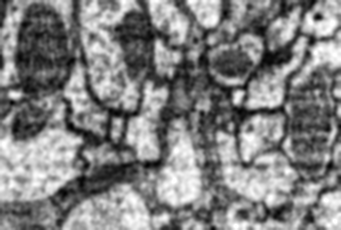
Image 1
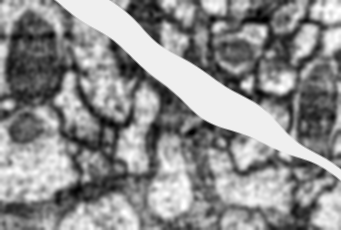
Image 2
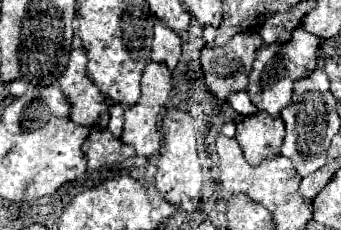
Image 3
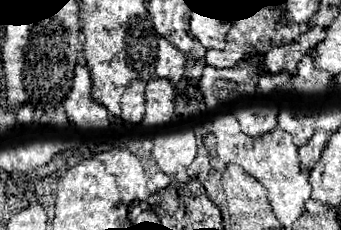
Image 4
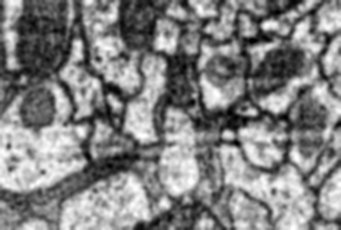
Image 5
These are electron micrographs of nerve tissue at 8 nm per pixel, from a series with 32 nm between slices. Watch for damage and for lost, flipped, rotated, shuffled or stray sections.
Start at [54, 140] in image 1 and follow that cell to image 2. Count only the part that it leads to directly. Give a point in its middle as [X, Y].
[33, 158]

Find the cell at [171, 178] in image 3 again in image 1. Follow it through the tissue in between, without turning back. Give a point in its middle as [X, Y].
[179, 184]

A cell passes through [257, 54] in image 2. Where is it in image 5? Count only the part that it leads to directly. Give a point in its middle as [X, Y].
[222, 68]

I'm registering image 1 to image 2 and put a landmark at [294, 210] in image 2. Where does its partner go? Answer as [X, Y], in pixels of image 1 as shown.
[297, 206]

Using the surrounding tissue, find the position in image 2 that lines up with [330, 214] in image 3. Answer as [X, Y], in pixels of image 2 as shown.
[328, 217]

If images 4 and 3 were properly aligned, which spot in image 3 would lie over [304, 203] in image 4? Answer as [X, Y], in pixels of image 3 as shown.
[308, 223]

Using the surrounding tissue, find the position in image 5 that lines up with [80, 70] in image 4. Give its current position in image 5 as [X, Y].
[76, 45]

